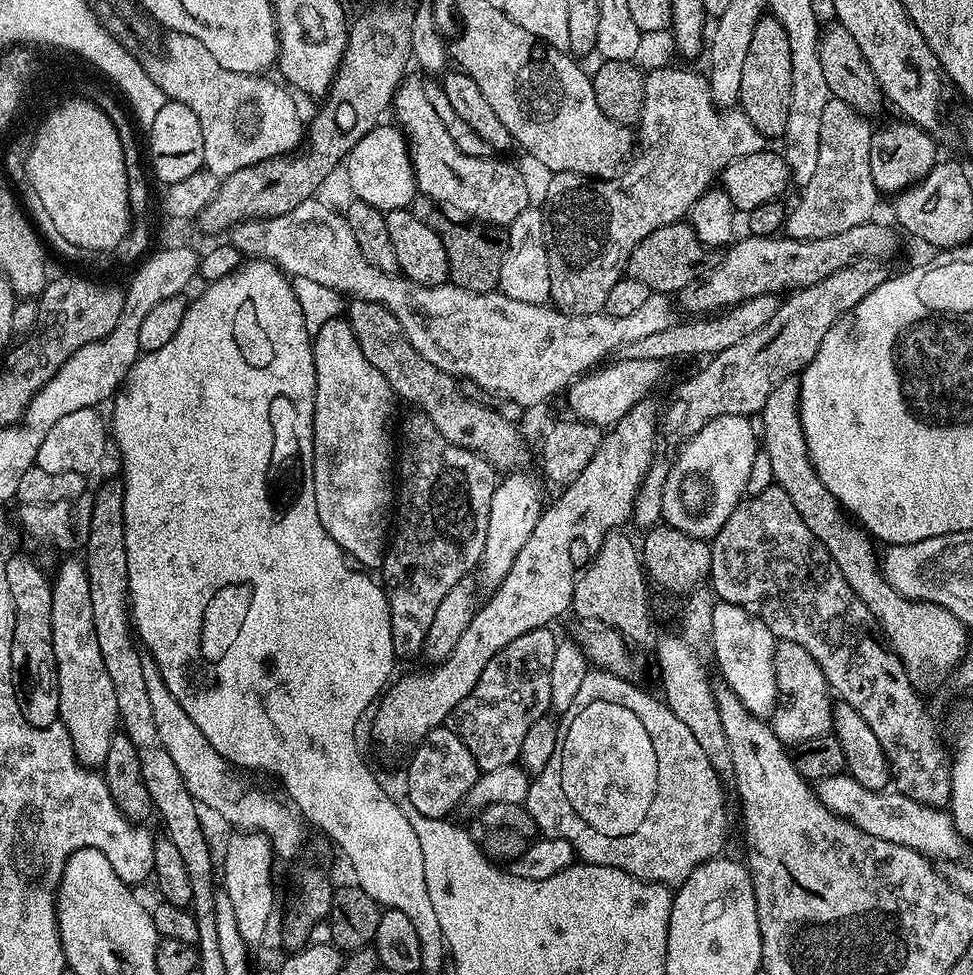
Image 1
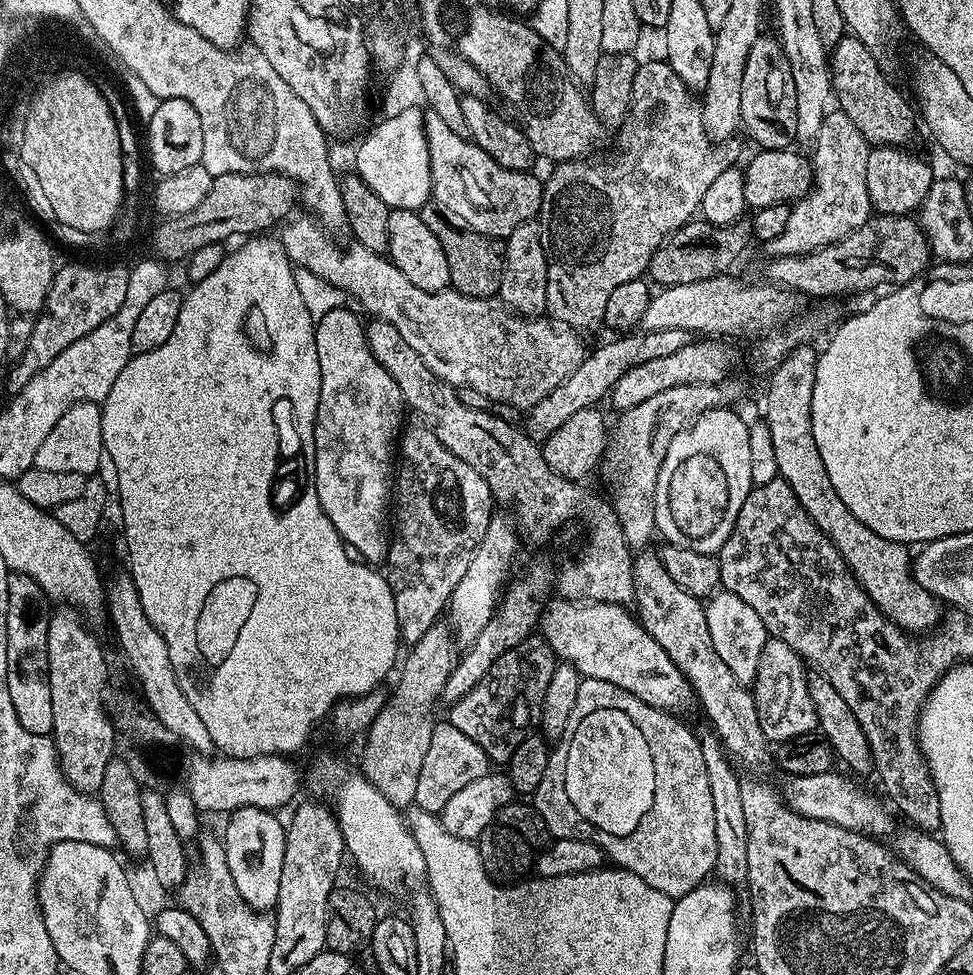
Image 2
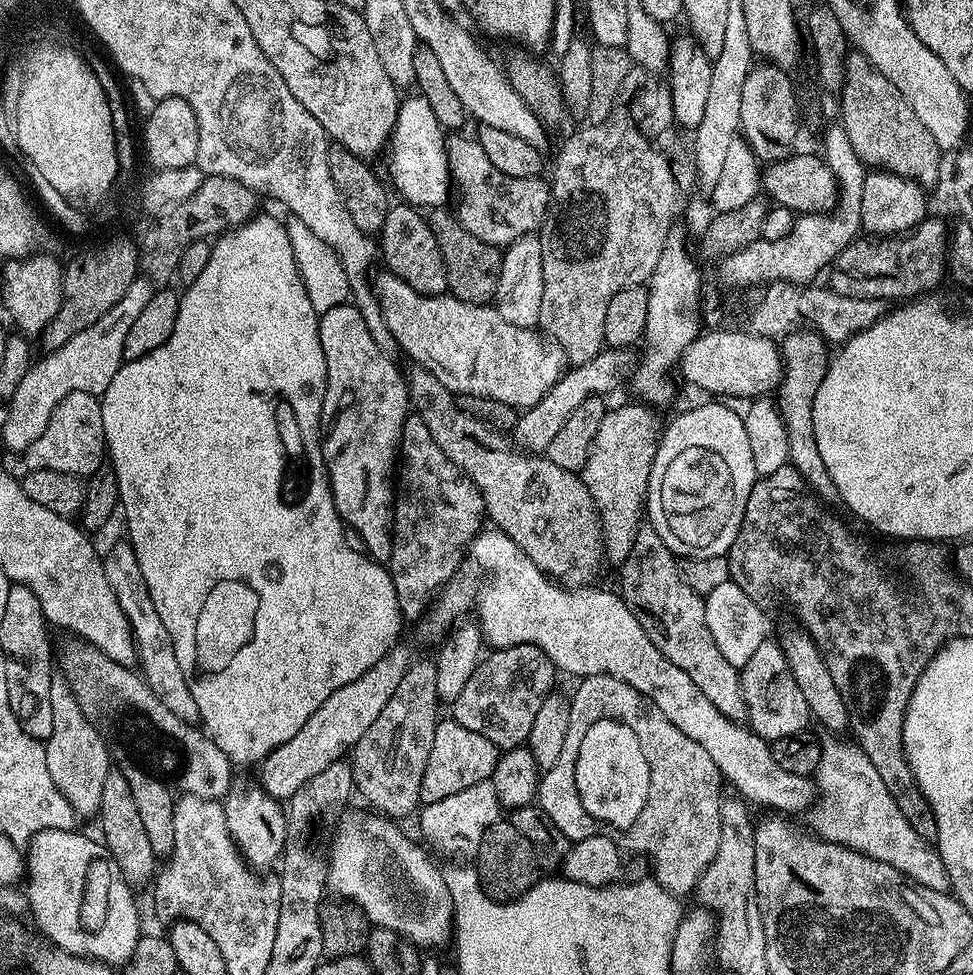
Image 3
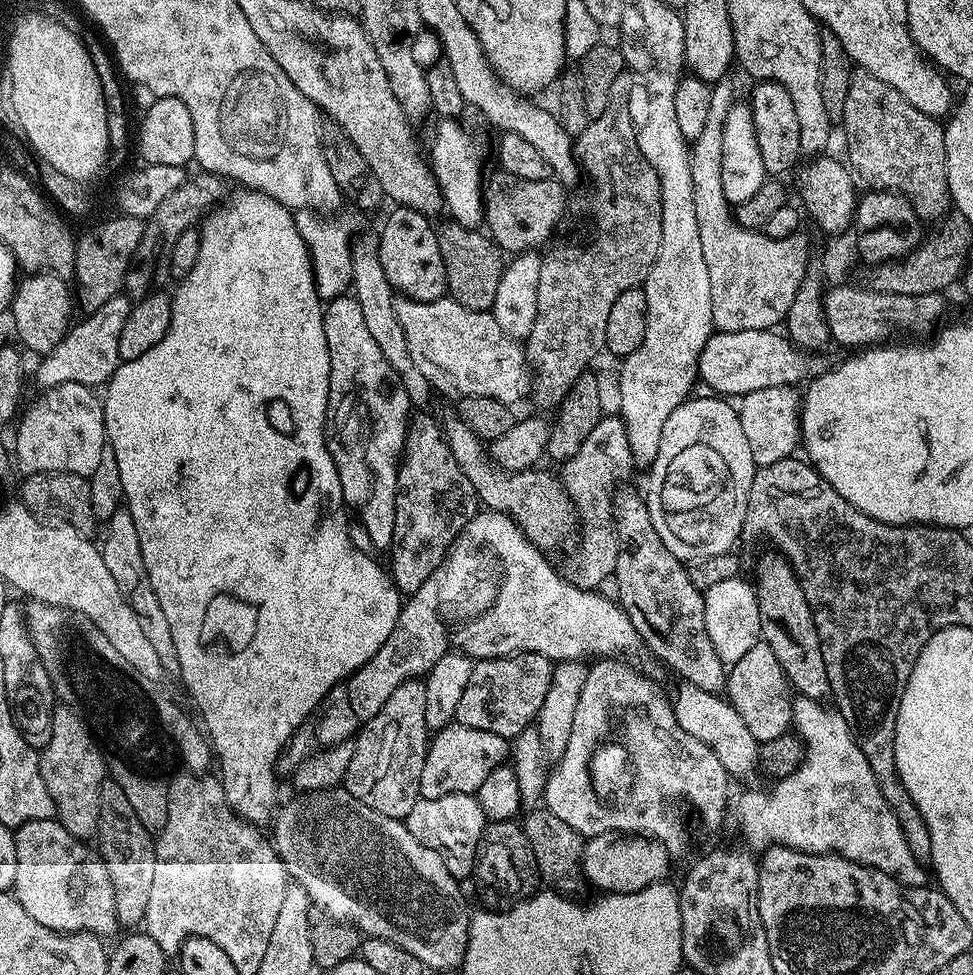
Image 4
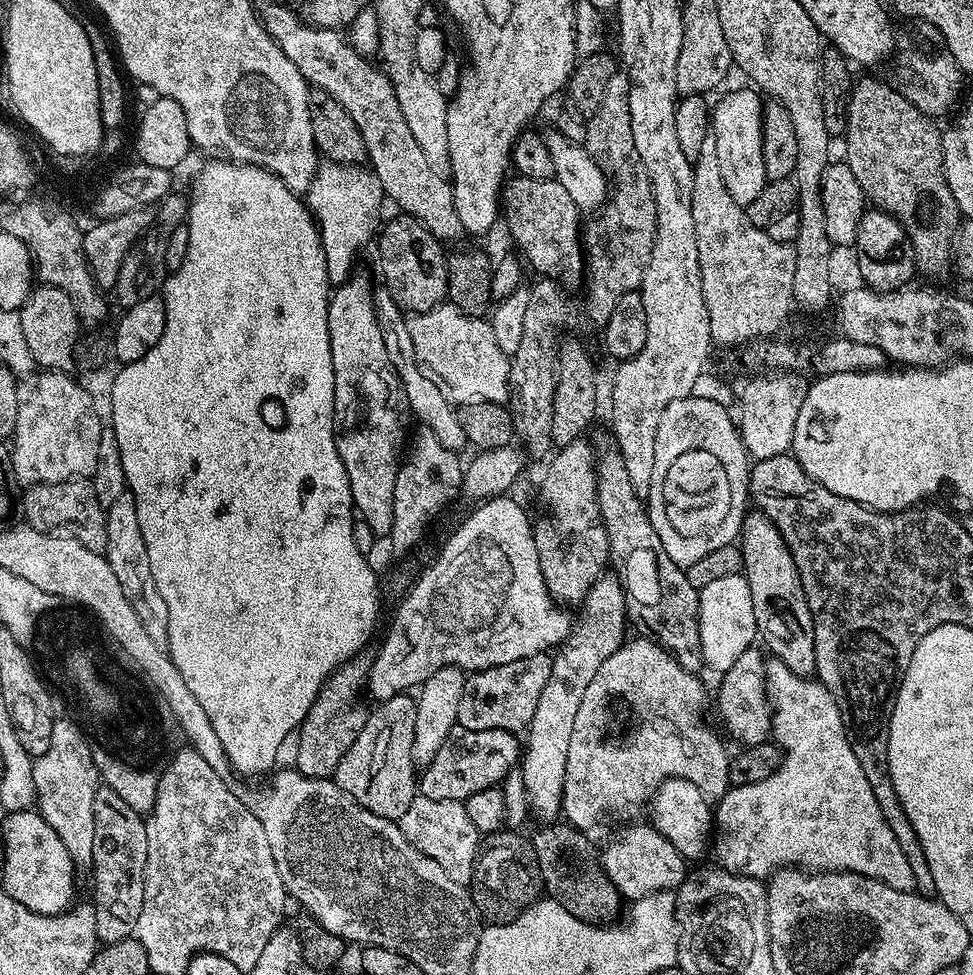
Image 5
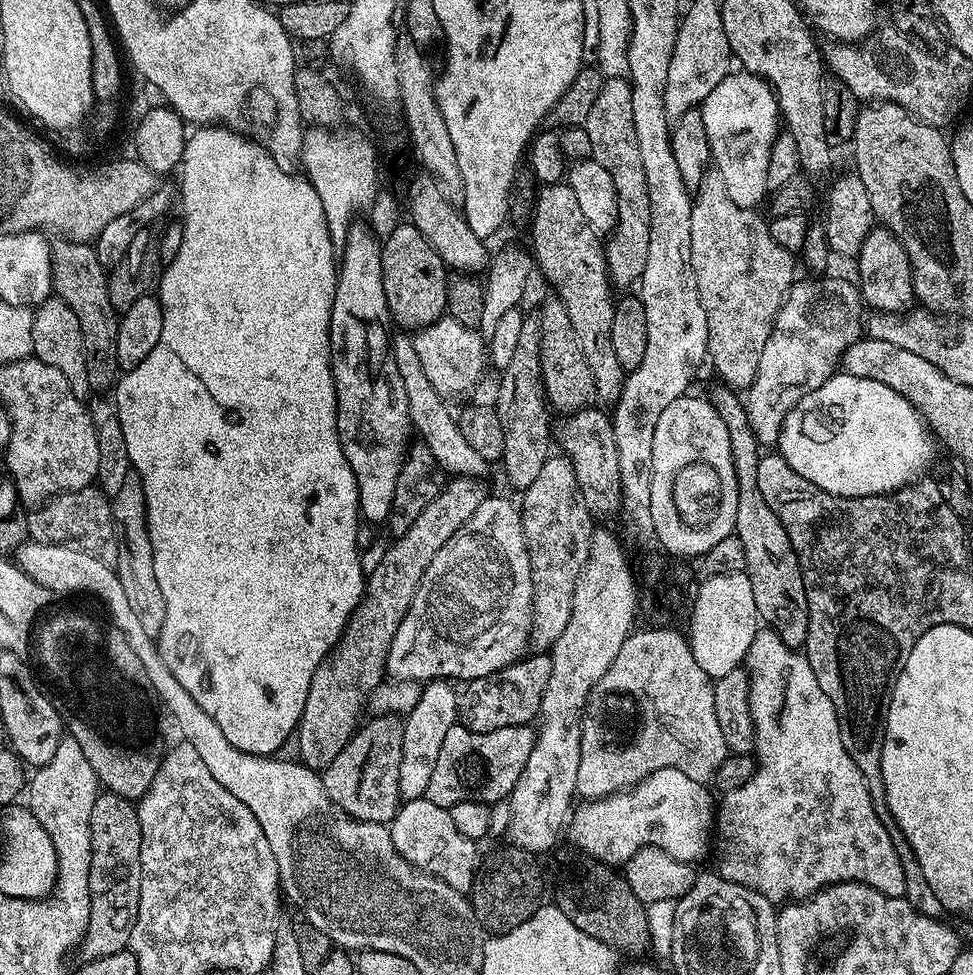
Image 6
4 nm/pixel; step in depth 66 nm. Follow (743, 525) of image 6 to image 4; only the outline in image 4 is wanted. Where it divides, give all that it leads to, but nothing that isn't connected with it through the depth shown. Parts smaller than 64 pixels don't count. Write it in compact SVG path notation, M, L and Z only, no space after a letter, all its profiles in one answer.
M775 550L767 551L761 554L756 564L754 579L761 637L768 643L770 650L774 650L774 658L778 658L778 666L782 666L789 685L803 699L827 701L832 691L830 678L826 678L826 658L822 658L818 630L812 621L812 611L806 602L800 579L794 574L787 558Z

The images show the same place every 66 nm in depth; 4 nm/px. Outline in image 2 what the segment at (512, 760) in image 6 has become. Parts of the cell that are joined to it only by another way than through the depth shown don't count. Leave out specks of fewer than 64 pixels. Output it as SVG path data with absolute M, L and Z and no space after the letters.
M436 722L433 726L433 734L430 739L430 747L427 749L426 758L423 759L422 770L418 775L417 794L415 807L427 812L439 813L462 790L465 786L470 786L474 778L487 776L490 771L490 761L488 755L478 746L478 742L473 742L458 730L458 726L447 722Z

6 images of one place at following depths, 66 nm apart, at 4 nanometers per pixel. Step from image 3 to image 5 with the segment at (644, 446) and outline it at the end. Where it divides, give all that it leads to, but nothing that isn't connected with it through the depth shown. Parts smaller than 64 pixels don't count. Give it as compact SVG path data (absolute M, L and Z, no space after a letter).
M581 438L565 444L551 457L553 460L549 462L544 472L544 481L540 484L548 513L540 521L535 521L532 530L542 578L552 599L560 606L579 605L594 582L605 575L610 560L606 526L596 501L598 456L592 453L586 441Z

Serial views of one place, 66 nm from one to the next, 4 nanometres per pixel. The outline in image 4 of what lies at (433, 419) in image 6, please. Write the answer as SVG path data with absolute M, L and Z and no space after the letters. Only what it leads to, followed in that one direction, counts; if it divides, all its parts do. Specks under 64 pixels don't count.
M375 235L364 236L355 241L352 249L352 286L351 295L355 296L358 306L362 306L366 326L373 336L374 342L378 342L378 350L382 350L384 360L390 362L390 366L398 374L402 386L406 390L409 401L416 406L424 406L431 396L434 396L432 383L414 366L414 358L410 358L410 349L406 346L406 334L402 334L402 326L398 323L396 313L396 301L394 290L386 278L386 270L382 270L380 261L380 241Z

